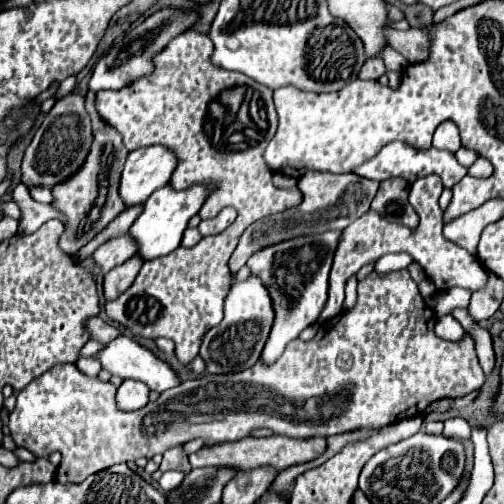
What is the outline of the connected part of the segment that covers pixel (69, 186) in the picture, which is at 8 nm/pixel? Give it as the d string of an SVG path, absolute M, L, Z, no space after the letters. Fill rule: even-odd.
M87 91L85 95L85 109L91 117L91 127L93 127L93 145L89 149L89 157L85 159L85 165L81 165L81 169L77 169L77 173L73 173L73 177L67 177L65 181L61 181L61 185L55 185L51 189L53 193L53 201L51 201L51 207L57 209L61 215L65 215L67 223L65 223L65 231L59 239L59 247L63 253L67 255L73 255L77 253L83 245L87 245L101 229L105 229L105 225L109 225L109 221L113 221L121 211L125 211L125 205L123 201L119 199L119 193L117 193L117 187L119 187L119 175L121 175L121 169L123 169L123 163L125 163L125 157L127 157L127 149L125 145L121 143L121 137L119 133L109 127L95 111L93 107L93 99L95 99L95 93L93 91ZM105 147L111 147L111 163L109 163L109 169L107 169L107 183L99 183L99 171L101 171L101 155L105 151ZM95 201L101 201L101 205L97 205Z

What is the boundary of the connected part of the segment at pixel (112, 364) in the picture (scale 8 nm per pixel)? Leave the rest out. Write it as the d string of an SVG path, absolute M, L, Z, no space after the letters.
M119 335L111 343L107 343L95 357L101 361L101 367L111 375L143 381L149 389L157 393L179 385L177 375L165 361L161 361L149 349L141 347L129 337Z

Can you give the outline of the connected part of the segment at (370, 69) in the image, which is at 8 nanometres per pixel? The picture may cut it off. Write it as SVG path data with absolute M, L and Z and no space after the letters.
M369 57L369 59L365 61L365 65L361 67L359 77L361 77L361 79L379 79L383 73L385 73L383 59L381 59L381 57Z

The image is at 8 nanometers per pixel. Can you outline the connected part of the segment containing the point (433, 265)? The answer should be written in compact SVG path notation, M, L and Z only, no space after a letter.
M437 175L421 177L410 185L409 203L413 203L411 206L421 219L417 229L409 229L409 227L403 227L397 223L389 223L371 209L361 219L357 219L347 229L343 229L341 241L339 241L337 251L335 251L331 275L329 275L329 301L321 313L323 323L333 319L337 313L341 313L347 279L351 275L355 275L363 265L377 263L387 253L409 253L413 257L413 261L417 261L423 267L427 279L433 281L435 285L443 285L443 289L465 287L469 291L479 291L487 285L489 273L483 269L483 265L473 255L469 255L469 251L461 249L459 245L447 241L441 235L441 229L443 229L443 211L439 207L441 191L443 191L443 185L441 185L441 179Z

